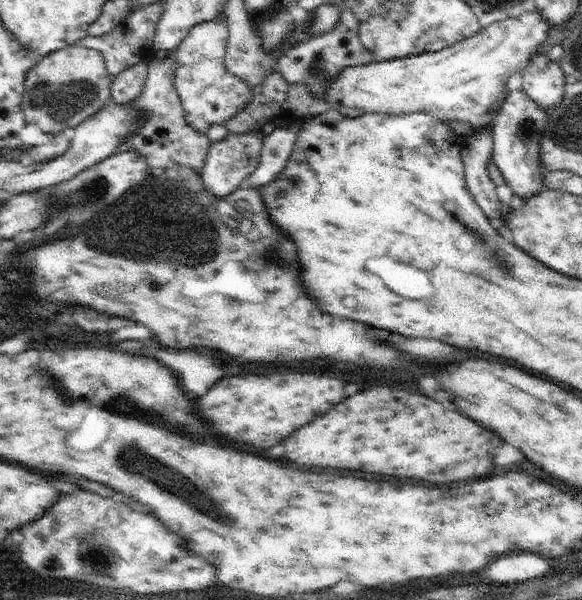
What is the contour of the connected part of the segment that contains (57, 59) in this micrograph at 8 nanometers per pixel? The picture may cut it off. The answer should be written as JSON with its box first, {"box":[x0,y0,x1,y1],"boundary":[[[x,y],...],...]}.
{"box":[21,44,112,134],"boundary":[[[75,44],[49,53],[26,74],[21,103],[23,117],[45,134],[75,128],[107,102],[112,79],[106,71],[104,56],[98,50]]]}

